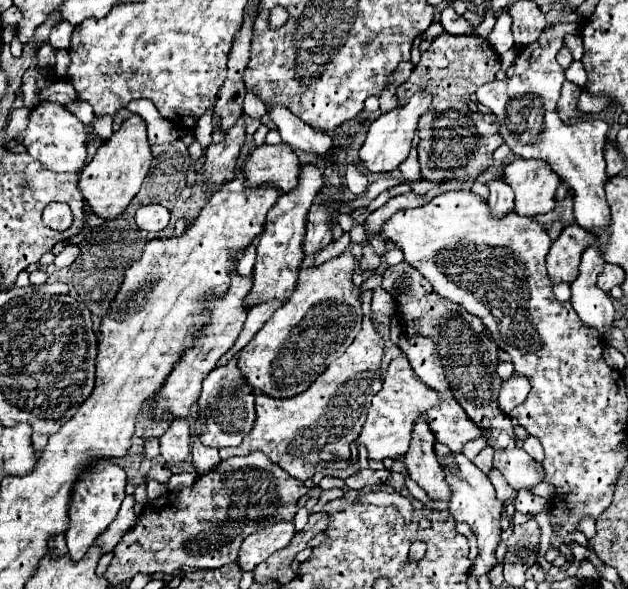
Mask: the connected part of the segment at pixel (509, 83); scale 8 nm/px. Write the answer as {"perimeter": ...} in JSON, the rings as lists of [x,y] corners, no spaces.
{"perimeter":[[[580,21],[554,25],[552,29],[544,31],[532,45],[520,51],[512,77],[482,85],[476,91],[476,97],[502,121],[500,137],[518,157],[544,159],[552,165],[562,181],[570,183],[574,191],[576,223],[594,233],[596,229],[606,231],[610,227],[610,207],[604,195],[604,183],[608,181],[604,145],[610,127],[598,117],[566,125],[556,113],[556,101],[564,83],[564,69],[556,61],[556,53],[564,45],[564,35],[578,33],[578,29]]]}

